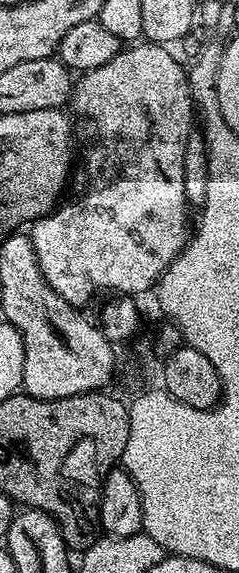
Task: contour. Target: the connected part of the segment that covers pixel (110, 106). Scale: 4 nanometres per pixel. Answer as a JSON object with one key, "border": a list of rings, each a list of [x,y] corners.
{"border":[[[137,42],[132,46],[122,47],[121,52],[115,54],[115,58],[111,58],[111,62],[84,73],[72,89],[71,105],[73,104],[74,110],[83,119],[89,120],[97,137],[82,152],[80,149],[79,159],[71,172],[71,187],[68,189],[67,195],[53,211],[32,221],[27,235],[39,264],[39,270],[43,270],[43,278],[47,278],[51,290],[55,290],[55,294],[59,294],[59,298],[63,298],[74,306],[85,306],[81,304],[87,303],[96,292],[138,294],[137,292],[145,292],[148,288],[150,291],[161,279],[162,274],[171,266],[173,259],[186,248],[191,239],[191,224],[189,228],[191,207],[187,194],[184,193],[183,154],[188,134],[195,124],[195,105],[193,94],[189,90],[189,73],[186,65],[184,63],[181,65],[169,52],[172,51],[166,45],[148,42]]]}

